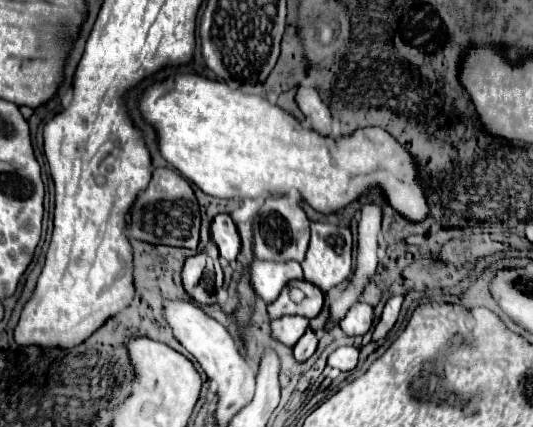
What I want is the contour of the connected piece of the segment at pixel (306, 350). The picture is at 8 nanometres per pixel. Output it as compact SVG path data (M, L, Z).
M307 329L305 331L305 335L297 341L297 345L293 347L293 357L295 357L295 361L307 361L311 355L313 355L313 351L315 351L315 347L317 347L317 341L319 341L319 337L317 337L317 333L313 333L311 329Z

